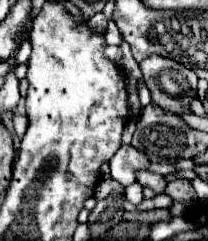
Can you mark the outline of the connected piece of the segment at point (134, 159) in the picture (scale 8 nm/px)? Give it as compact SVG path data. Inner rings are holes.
M121 146L117 154L109 160L109 168L111 168L111 180L119 182L123 188L137 182L139 170L149 170L161 175L178 172L172 164L149 162L149 158L143 152L135 150L133 146Z

